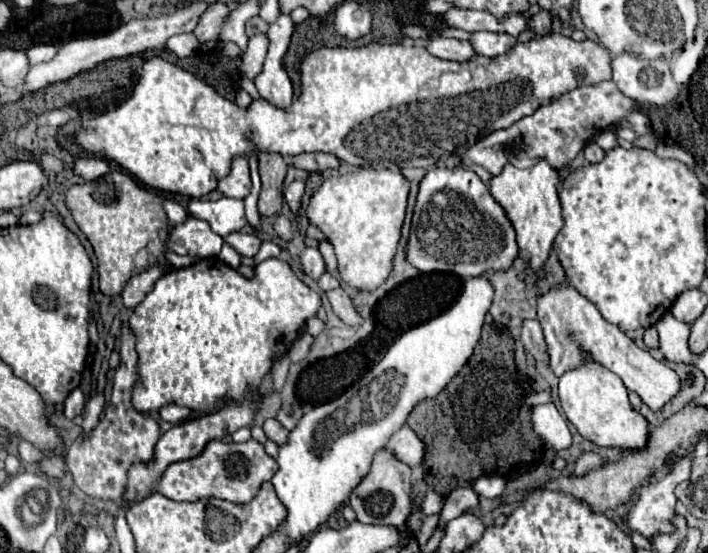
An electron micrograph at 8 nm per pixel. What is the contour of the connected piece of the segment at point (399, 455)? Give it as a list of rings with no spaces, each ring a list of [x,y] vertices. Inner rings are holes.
[[[404,425],[400,431],[396,431],[384,449],[394,453],[396,459],[400,459],[402,463],[406,463],[410,467],[420,465],[424,459],[424,445],[408,425]]]

